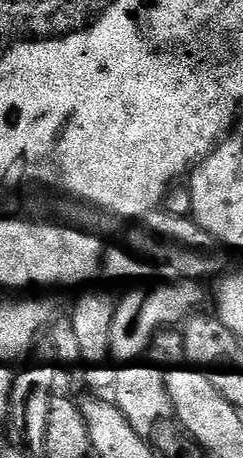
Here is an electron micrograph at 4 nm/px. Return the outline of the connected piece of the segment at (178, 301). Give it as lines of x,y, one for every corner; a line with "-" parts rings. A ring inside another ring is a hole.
170,278
174,280
154,280
151,284
139,283
139,288
131,287
123,300
117,301
112,322
109,359
119,365
141,361
150,351
152,338
163,328
174,328
187,318
195,315
202,304
203,285
197,280

